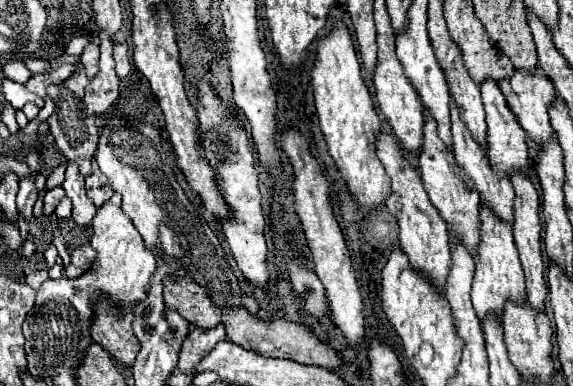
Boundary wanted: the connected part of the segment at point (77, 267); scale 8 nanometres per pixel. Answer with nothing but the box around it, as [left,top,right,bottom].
[64,245,96,279]

